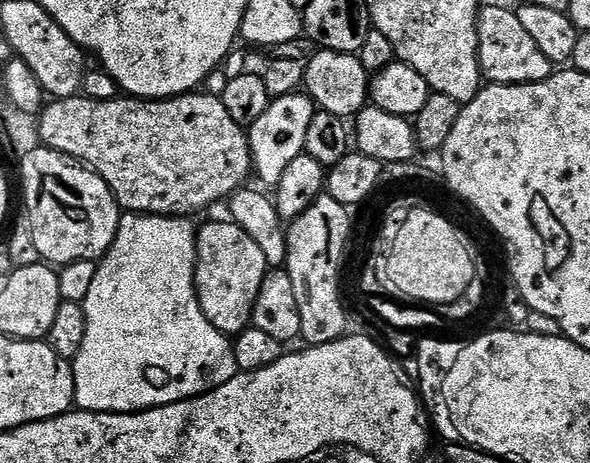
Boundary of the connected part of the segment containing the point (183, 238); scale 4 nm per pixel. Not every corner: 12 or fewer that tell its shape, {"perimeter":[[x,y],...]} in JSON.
{"perimeter":[[121,218],[82,304],[75,406],[135,415],[238,374],[197,224]]}

